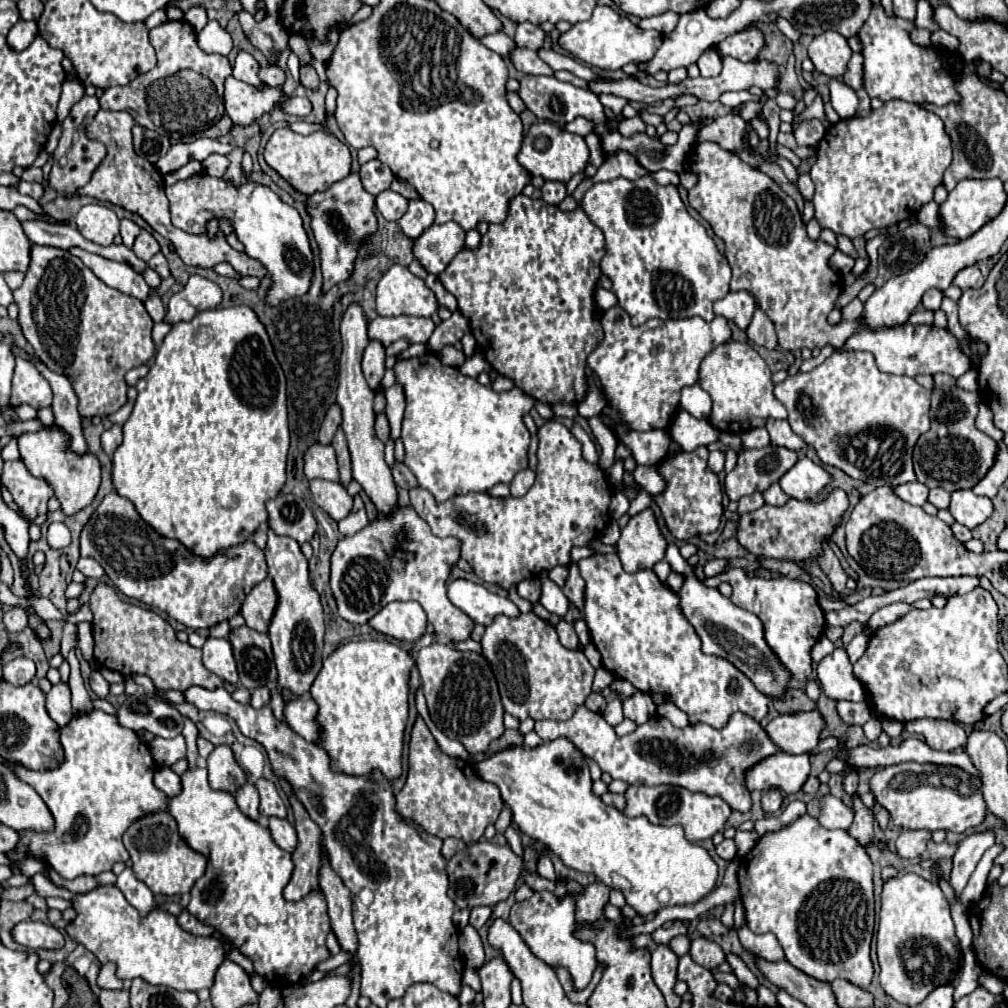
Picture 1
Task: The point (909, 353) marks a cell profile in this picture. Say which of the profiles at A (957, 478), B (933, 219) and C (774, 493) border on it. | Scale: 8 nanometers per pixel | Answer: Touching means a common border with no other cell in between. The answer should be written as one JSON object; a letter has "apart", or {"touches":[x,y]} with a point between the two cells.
{"A":{"touches":[946,373]},"B":"apart","C":"apart"}

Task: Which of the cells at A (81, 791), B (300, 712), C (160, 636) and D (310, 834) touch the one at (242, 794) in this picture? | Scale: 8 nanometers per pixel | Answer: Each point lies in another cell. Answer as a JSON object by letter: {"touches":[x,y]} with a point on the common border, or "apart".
{"A":"apart","B":"apart","C":"apart","D":"apart"}

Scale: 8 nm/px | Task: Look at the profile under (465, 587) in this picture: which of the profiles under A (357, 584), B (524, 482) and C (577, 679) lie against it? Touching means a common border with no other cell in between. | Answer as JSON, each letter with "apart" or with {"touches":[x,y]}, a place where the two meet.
{"A":{"touches":[457,606]},"B":"apart","C":{"touches":[503,615]}}

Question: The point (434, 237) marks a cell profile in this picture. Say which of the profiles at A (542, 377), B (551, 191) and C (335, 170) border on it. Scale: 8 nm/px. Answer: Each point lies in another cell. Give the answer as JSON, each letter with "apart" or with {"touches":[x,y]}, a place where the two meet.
{"A":{"touches":[451,260]},"B":"apart","C":"apart"}

